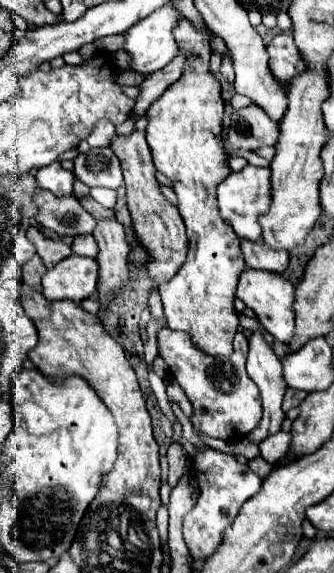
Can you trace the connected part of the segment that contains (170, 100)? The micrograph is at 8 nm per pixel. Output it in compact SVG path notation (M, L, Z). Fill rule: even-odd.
M184 18L174 26L174 40L180 46L180 54L186 56L186 68L182 68L182 76L148 108L146 118L150 122L146 128L146 140L156 170L168 176L174 184L190 250L180 272L170 282L160 284L158 290L168 328L188 332L190 340L194 340L192 344L204 354L228 356L232 352L230 340L238 328L234 292L246 262L242 260L240 240L232 226L222 220L216 202L216 186L232 172L222 142L224 100L220 94L220 82L208 68L212 40L210 28L198 28Z

